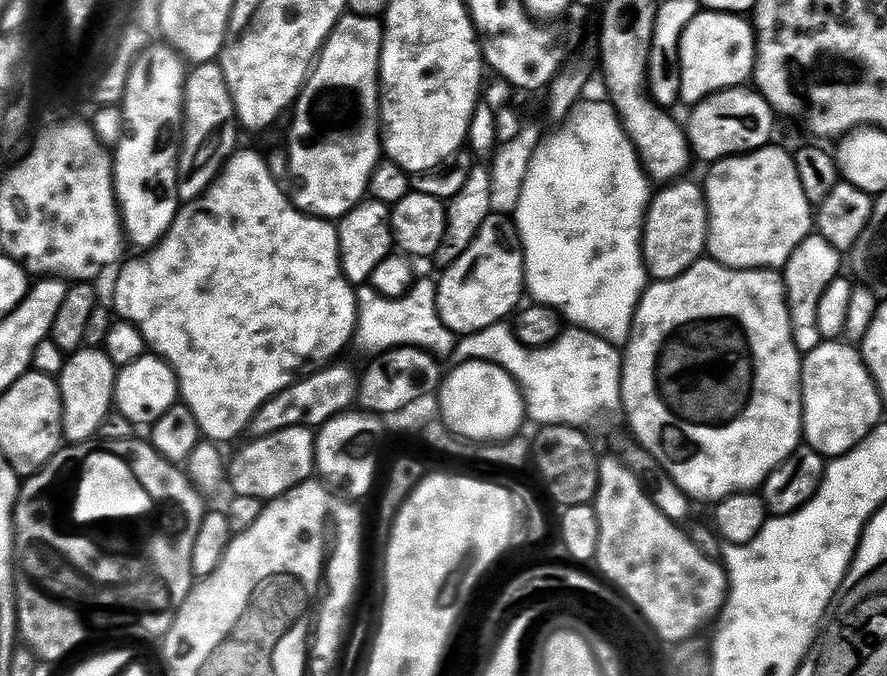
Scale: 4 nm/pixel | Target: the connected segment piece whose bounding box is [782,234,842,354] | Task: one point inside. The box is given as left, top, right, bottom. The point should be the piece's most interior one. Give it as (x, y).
(807, 275)

